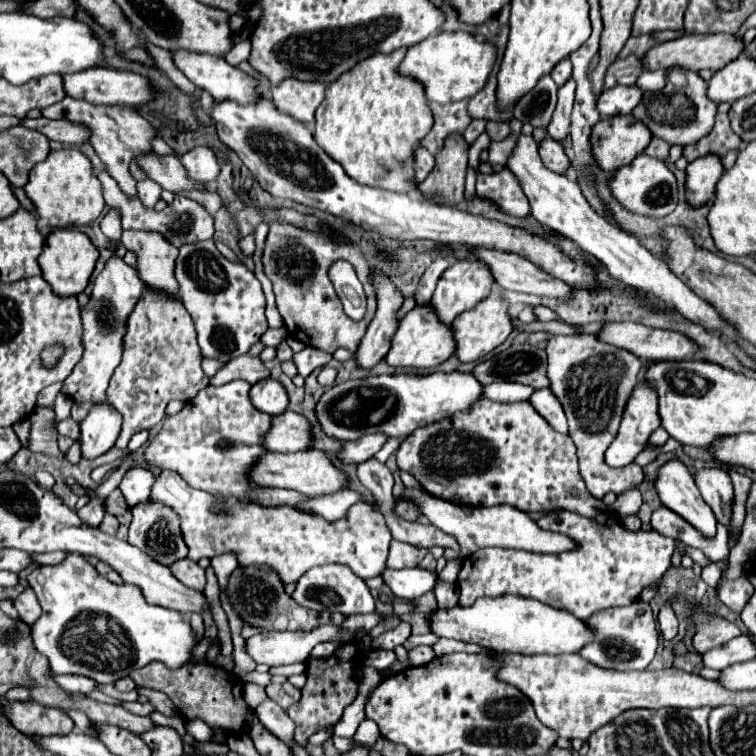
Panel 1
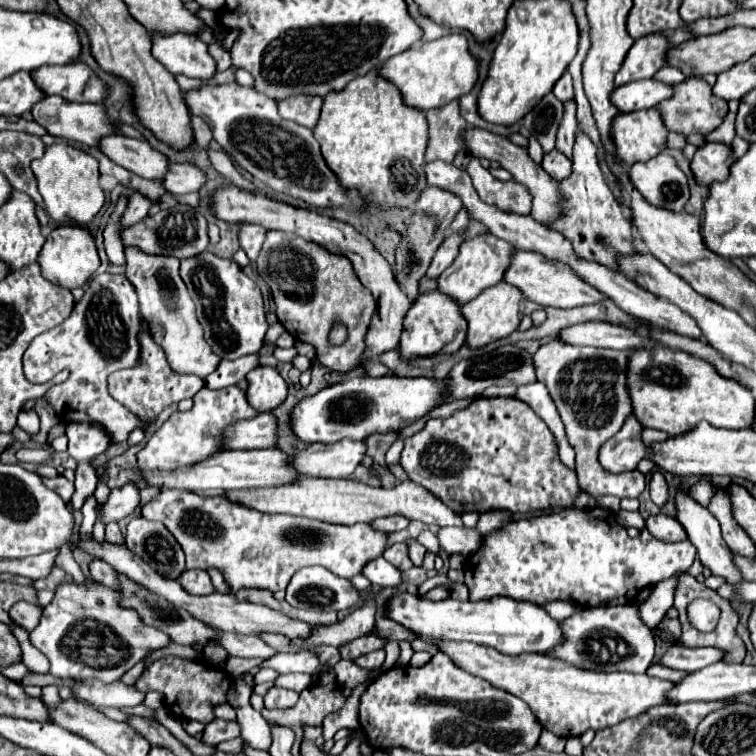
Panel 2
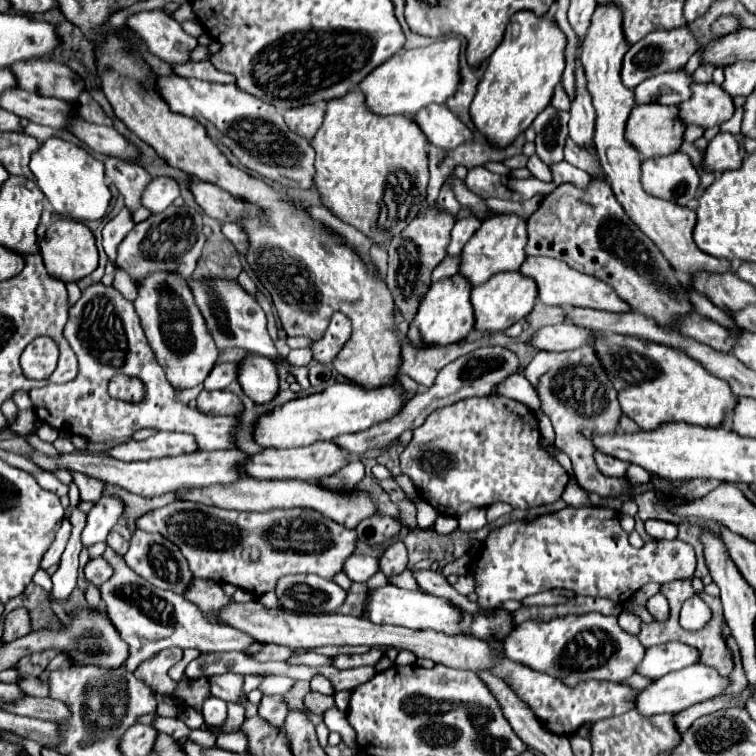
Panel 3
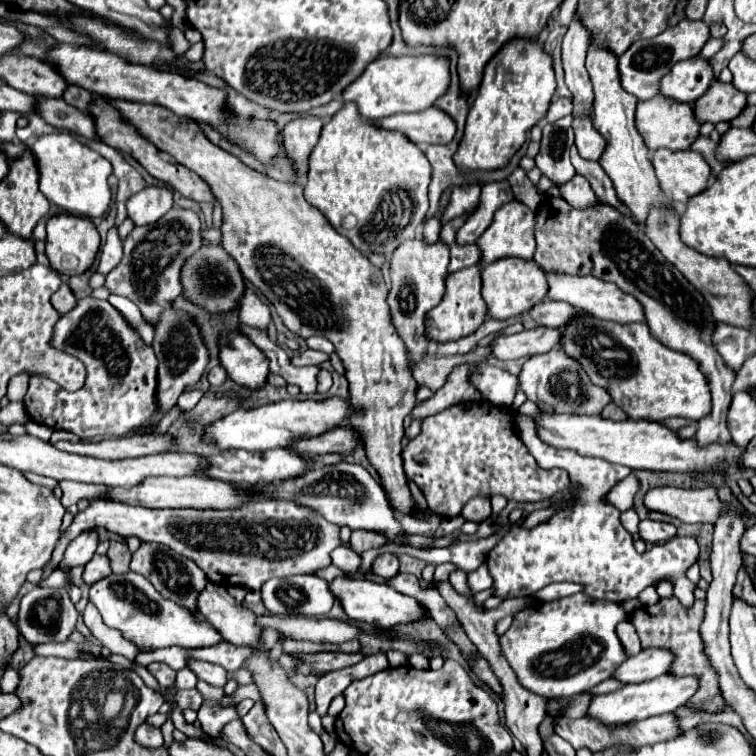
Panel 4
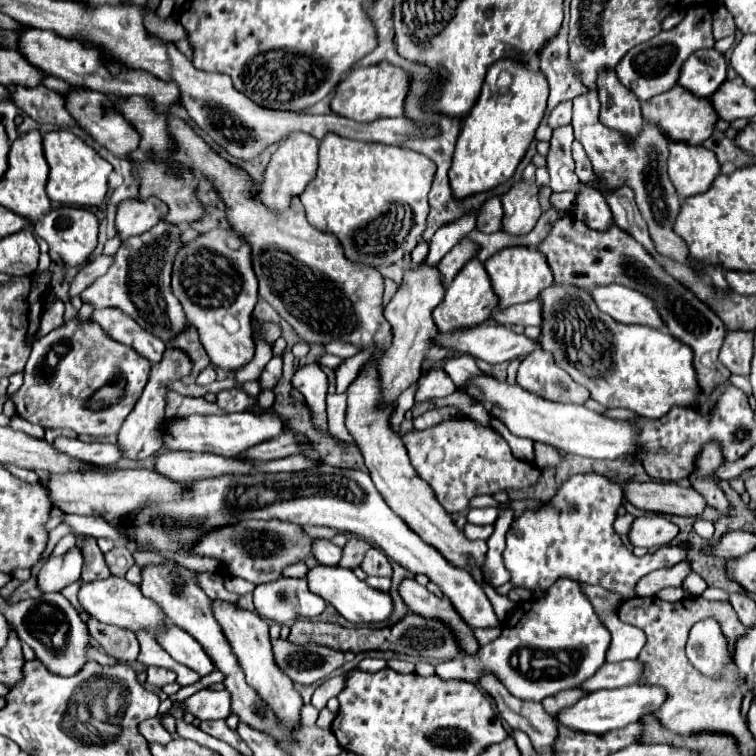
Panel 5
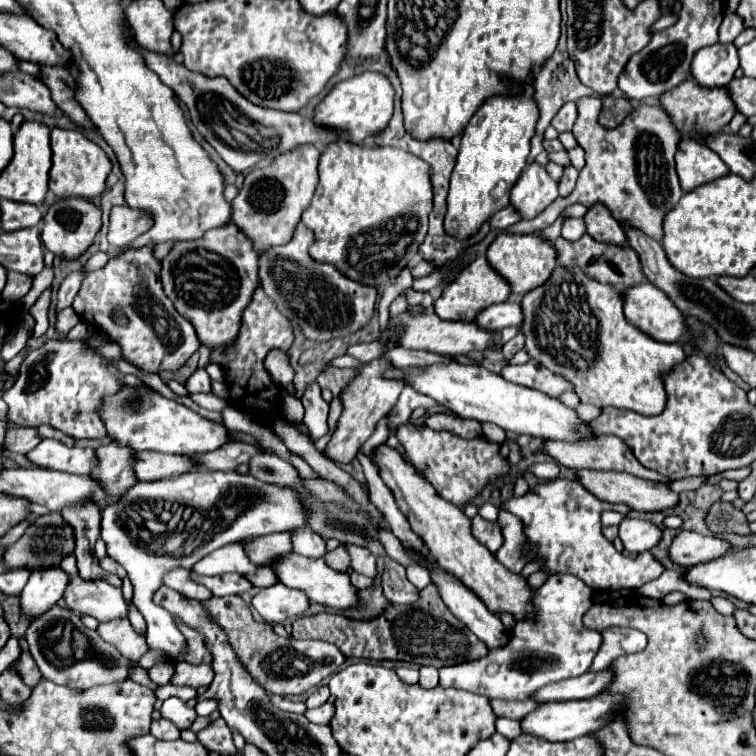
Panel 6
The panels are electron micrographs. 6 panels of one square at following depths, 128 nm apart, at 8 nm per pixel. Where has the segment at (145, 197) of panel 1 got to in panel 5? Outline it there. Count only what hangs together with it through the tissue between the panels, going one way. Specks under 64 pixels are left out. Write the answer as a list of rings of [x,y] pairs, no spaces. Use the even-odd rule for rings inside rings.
[[[98,256],[98,258],[94,258],[92,262],[84,264],[84,266],[80,268],[80,272],[76,274],[76,278],[72,280],[72,284],[70,284],[70,290],[68,290],[70,298],[72,298],[72,296],[78,296],[78,294],[80,294],[84,288],[88,288],[96,278],[100,278],[100,276],[106,272],[108,264],[112,264],[112,258],[110,258],[110,256]]]

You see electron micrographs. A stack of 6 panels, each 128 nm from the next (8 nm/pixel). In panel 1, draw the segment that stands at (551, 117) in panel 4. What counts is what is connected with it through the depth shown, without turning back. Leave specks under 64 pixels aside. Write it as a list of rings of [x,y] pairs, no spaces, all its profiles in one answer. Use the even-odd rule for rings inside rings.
[[[562,60],[554,70],[552,70],[552,80],[558,84],[558,86],[564,86],[568,80],[570,80],[570,74],[572,74],[572,64],[568,64],[568,60]]]

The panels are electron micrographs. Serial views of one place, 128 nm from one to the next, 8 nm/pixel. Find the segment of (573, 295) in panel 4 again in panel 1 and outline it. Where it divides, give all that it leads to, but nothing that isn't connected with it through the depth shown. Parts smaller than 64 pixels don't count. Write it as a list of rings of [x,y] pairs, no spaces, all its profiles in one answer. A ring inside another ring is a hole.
[[[476,250],[476,258],[484,260],[490,266],[494,280],[512,292],[524,292],[534,296],[546,298],[560,298],[568,300],[572,286],[552,274],[544,272],[540,266],[532,264],[526,256],[516,252],[502,252],[502,250]]]

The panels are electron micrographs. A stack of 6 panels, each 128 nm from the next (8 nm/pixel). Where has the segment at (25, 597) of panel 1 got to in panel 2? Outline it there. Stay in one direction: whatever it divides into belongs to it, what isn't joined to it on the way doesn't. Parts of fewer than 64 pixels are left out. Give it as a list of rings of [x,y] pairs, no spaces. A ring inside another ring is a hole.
[[[16,602],[10,608],[10,620],[28,632],[36,628],[36,624],[40,622],[40,616],[42,616],[42,608],[28,602]]]

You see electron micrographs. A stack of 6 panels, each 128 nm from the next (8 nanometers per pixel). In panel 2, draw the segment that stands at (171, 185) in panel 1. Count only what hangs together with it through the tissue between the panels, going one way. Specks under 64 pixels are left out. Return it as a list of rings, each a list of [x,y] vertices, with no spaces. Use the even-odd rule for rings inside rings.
[[[108,134],[100,138],[98,150],[118,166],[136,172],[138,176],[148,176],[150,180],[162,180],[164,172],[168,170],[168,158],[158,150],[150,148],[148,142],[136,138]]]

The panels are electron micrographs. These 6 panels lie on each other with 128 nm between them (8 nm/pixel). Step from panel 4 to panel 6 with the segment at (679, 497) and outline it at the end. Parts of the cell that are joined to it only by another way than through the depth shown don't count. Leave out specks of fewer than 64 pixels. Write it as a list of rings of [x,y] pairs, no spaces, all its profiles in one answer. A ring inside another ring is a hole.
[[[576,470],[576,480],[590,490],[594,496],[598,496],[600,500],[606,502],[624,502],[628,504],[632,510],[638,512],[660,512],[666,508],[676,506],[678,502],[678,494],[672,492],[666,484],[660,482],[650,482],[650,480],[642,480],[638,476],[626,474],[626,472],[602,472],[602,470]]]

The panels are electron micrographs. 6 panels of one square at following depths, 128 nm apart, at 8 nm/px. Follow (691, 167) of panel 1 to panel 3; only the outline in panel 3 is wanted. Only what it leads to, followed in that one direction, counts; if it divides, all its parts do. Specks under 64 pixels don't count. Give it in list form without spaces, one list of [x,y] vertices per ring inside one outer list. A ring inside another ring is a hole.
[[[718,132],[706,152],[704,152],[704,166],[710,172],[724,172],[732,168],[740,168],[742,160],[746,158],[744,150],[744,136],[742,134],[728,134],[728,132]]]

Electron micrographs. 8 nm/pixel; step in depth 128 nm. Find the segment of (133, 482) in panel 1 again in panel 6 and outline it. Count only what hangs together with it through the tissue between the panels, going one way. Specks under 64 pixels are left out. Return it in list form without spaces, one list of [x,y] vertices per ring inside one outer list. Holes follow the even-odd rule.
[[[60,568],[32,572],[28,584],[20,592],[20,612],[26,614],[28,620],[36,620],[58,604],[66,586],[68,574]]]

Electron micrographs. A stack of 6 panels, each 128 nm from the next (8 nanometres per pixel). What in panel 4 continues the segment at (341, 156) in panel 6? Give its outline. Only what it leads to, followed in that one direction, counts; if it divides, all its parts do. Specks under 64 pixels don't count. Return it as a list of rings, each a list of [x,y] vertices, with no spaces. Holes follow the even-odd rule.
[[[344,104],[322,128],[320,140],[310,156],[310,168],[304,186],[304,198],[308,204],[318,208],[332,228],[346,236],[356,250],[364,256],[384,254],[390,256],[404,240],[416,236],[418,226],[424,222],[428,212],[428,184],[432,166],[428,158],[416,144],[408,144],[404,136],[394,136],[394,132],[384,132],[382,128],[372,128],[368,120],[356,112],[356,104]]]

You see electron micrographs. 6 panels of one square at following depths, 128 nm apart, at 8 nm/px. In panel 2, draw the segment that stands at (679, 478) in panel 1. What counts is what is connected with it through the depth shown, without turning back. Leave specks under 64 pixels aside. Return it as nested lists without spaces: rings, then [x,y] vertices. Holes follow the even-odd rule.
[[[678,490],[678,494],[676,494],[676,508],[678,508],[678,522],[684,526],[684,530],[686,530],[686,534],[688,534],[688,540],[696,546],[702,564],[704,564],[706,568],[710,568],[710,572],[712,572],[714,576],[724,578],[726,584],[738,586],[744,578],[742,578],[740,570],[738,570],[736,564],[734,564],[734,554],[730,552],[730,548],[726,546],[726,542],[724,542],[724,538],[722,538],[722,534],[720,534],[720,524],[718,524],[718,520],[708,512],[708,508],[700,506],[698,502],[694,502],[694,500],[690,498],[690,494],[684,492],[684,490]]]

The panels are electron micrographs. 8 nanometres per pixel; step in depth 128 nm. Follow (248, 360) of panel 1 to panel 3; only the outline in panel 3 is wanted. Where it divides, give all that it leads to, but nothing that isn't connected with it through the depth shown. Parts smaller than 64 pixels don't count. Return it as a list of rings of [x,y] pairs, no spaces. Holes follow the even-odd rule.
[[[216,364],[208,378],[204,380],[206,390],[224,390],[236,380],[236,364]]]

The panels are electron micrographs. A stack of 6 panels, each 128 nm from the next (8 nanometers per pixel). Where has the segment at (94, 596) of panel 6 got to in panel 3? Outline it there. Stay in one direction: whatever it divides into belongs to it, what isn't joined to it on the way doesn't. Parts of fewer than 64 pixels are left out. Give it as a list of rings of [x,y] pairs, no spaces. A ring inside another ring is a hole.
[[[110,548],[106,550],[104,558],[114,564],[114,574],[100,586],[100,594],[106,606],[106,616],[110,618],[112,626],[120,632],[120,638],[130,646],[130,656],[126,660],[128,672],[134,672],[140,662],[172,646],[182,650],[196,648],[198,652],[242,652],[254,642],[248,634],[236,628],[204,620],[204,616],[200,616],[200,610],[190,600],[170,590],[152,586],[148,580],[132,572],[124,564],[124,558],[118,558]]]

